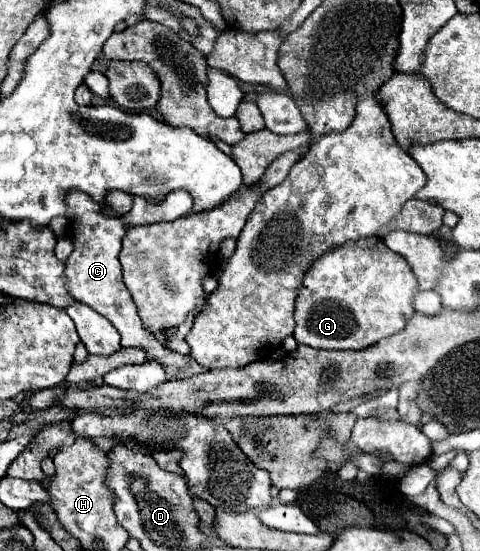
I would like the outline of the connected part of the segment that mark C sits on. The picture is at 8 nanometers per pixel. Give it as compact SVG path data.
M74 190L66 194L66 206L68 206L68 236L74 244L74 252L70 254L66 262L66 278L68 278L68 290L70 294L82 302L94 308L98 314L106 316L114 328L122 336L122 346L124 348L142 348L148 354L148 360L156 360L158 364L164 366L168 378L176 380L182 378L182 372L190 366L190 356L176 354L162 346L162 342L154 336L148 334L144 328L138 310L134 306L134 300L128 292L128 288L122 282L122 270L120 270L120 248L122 248L122 238L126 234L126 228L118 216L110 216L102 212L102 206L94 202L86 192Z

